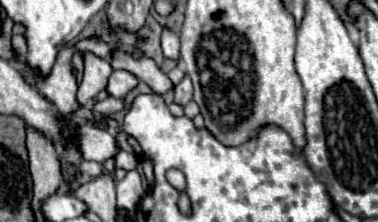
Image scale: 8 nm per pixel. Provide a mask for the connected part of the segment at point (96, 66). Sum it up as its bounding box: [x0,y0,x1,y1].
[77,51,111,105]

